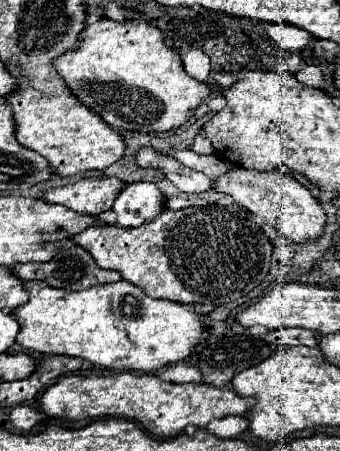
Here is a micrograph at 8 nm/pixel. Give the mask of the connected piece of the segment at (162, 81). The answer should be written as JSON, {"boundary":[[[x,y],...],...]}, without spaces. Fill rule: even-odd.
{"boundary":[[[102,18],[100,22],[90,22],[82,32],[80,48],[56,58],[54,68],[58,70],[58,74],[62,74],[72,94],[82,104],[100,114],[116,130],[148,132],[148,134],[176,130],[190,120],[200,102],[212,92],[206,82],[198,82],[196,78],[186,74],[180,62],[180,54],[164,44],[164,38],[158,28],[142,20],[116,22],[110,18]]]}

